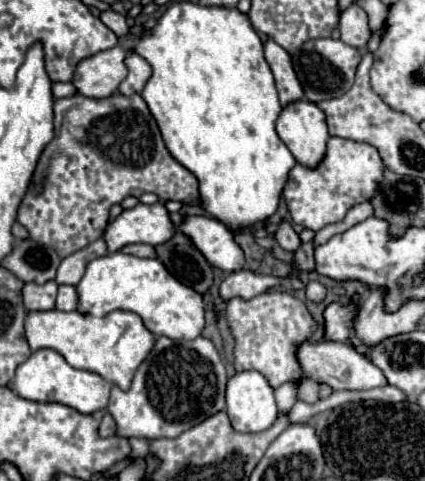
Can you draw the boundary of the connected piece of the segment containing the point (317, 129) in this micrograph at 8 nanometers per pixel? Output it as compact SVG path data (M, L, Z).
M296 100L284 106L276 120L276 132L280 140L286 144L286 148L294 154L294 158L304 166L316 166L326 154L326 142L330 138L326 130L326 116L314 102Z

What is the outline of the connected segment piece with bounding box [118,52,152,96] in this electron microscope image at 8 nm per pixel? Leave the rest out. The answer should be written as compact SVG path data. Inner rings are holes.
M132 52L132 56L130 58L126 58L126 66L128 66L128 76L126 76L126 80L120 84L120 94L124 94L124 96L132 96L132 94L140 94L142 92L142 88L144 88L144 84L150 80L150 76L152 76L152 66L144 60L144 58L140 58L140 56L136 56L134 52Z

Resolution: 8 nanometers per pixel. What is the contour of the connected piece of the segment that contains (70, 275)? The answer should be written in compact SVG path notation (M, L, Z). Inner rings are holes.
M98 238L98 240L94 240L92 244L88 244L86 248L82 248L82 250L78 250L78 252L66 256L66 258L60 262L60 266L58 266L56 282L58 282L58 284L72 284L72 286L76 286L76 284L80 282L80 278L84 276L88 262L92 262L94 258L100 258L100 256L104 256L104 254L108 254L106 244L104 244L102 238Z

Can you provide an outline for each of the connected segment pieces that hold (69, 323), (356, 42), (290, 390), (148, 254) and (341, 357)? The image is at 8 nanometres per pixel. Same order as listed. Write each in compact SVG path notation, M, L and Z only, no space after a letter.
M38 310L26 316L26 338L32 350L50 348L60 352L66 362L80 370L90 370L100 374L104 380L128 390L132 376L140 362L148 356L154 344L152 332L148 332L134 312L114 310L104 318L94 318L90 314L62 312L62 310Z
M350 4L342 12L338 30L342 34L342 42L346 42L346 44L350 44L350 46L354 46L358 50L364 50L368 40L370 40L370 36L372 36L372 30L370 30L370 24L368 24L368 16L356 4Z
M290 380L290 382L284 382L282 386L278 386L274 390L276 402L278 402L278 410L288 412L288 408L292 408L292 404L298 400L298 388L300 388L300 382Z
M128 244L124 246L120 252L124 254L134 254L134 256L142 256L142 258L154 258L154 248L148 244Z
M302 342L296 350L296 360L302 368L302 376L330 386L332 390L370 390L376 386L386 386L384 374L366 356L360 356L354 348L346 344L332 342Z

